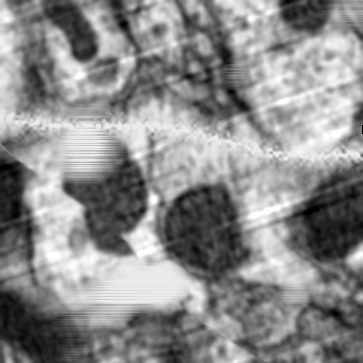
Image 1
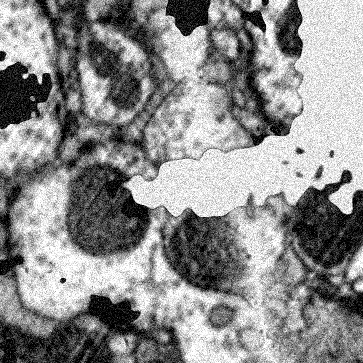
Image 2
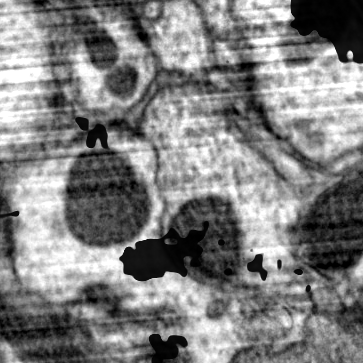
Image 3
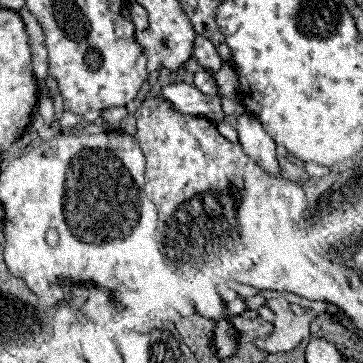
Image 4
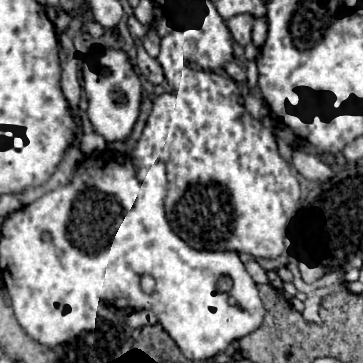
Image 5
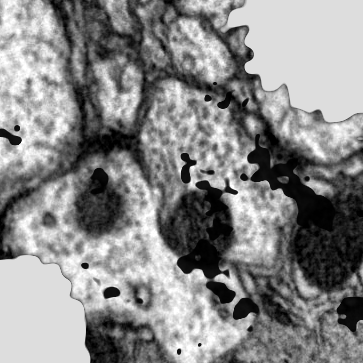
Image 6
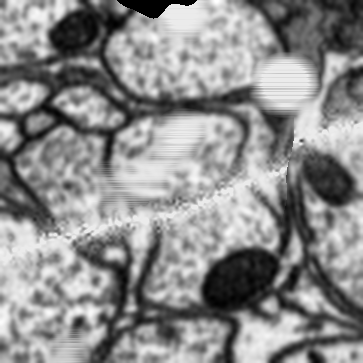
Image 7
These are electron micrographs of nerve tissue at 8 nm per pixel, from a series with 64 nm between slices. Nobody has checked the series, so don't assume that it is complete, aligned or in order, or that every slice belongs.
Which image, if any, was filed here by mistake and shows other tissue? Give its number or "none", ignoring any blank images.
7

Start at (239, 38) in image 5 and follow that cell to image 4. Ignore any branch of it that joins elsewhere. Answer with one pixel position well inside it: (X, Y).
(206, 54)

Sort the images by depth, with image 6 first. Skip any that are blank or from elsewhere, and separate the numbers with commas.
6, 5, 2, 3, 1, 4

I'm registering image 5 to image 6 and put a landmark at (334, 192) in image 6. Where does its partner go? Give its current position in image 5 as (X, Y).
(338, 176)

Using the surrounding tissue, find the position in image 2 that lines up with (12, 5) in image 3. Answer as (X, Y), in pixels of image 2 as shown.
(15, 15)

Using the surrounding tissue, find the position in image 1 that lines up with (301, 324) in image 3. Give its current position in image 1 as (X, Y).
(297, 317)

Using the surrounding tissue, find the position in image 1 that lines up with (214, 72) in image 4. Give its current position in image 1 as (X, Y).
(204, 59)

